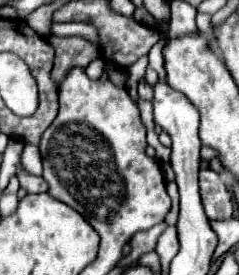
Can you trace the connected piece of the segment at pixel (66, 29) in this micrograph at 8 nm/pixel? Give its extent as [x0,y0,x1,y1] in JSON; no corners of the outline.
[52,23,98,45]

